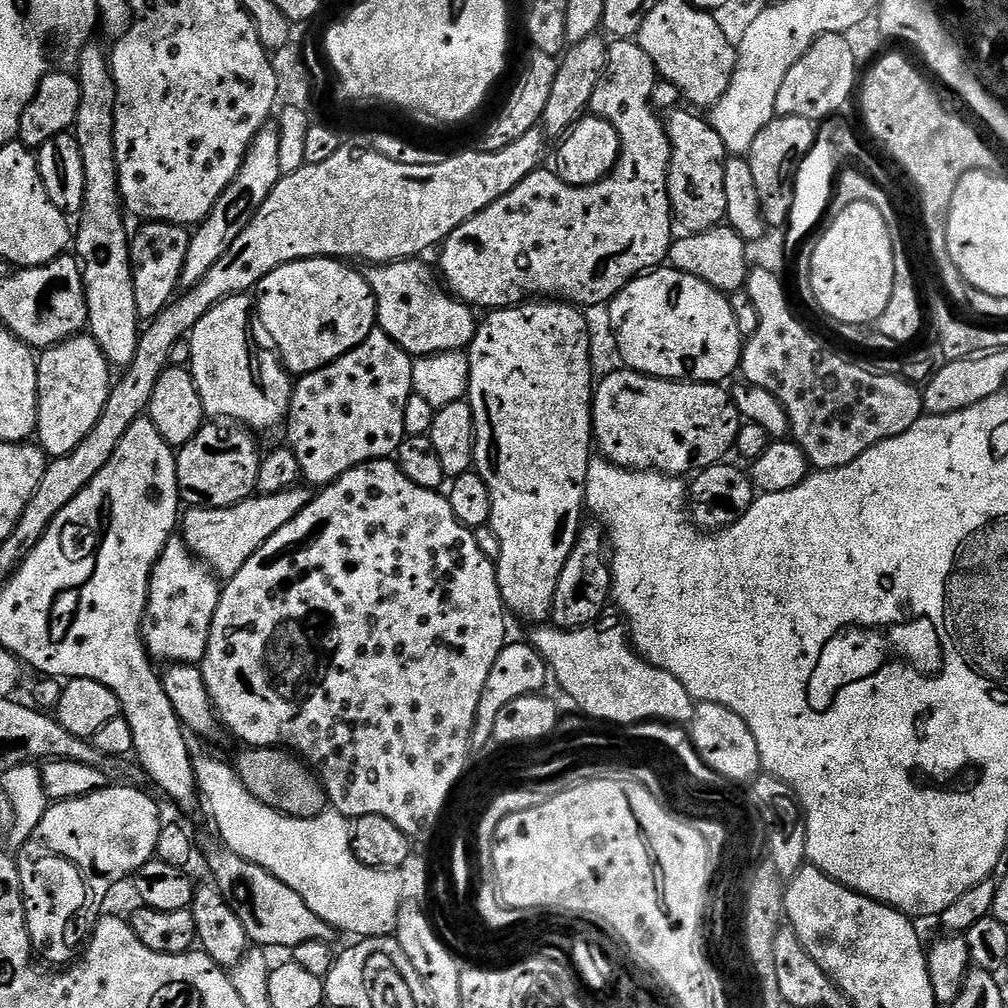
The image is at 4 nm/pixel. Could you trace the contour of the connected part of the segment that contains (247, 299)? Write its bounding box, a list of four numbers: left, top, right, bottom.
[190,294,293,430]

